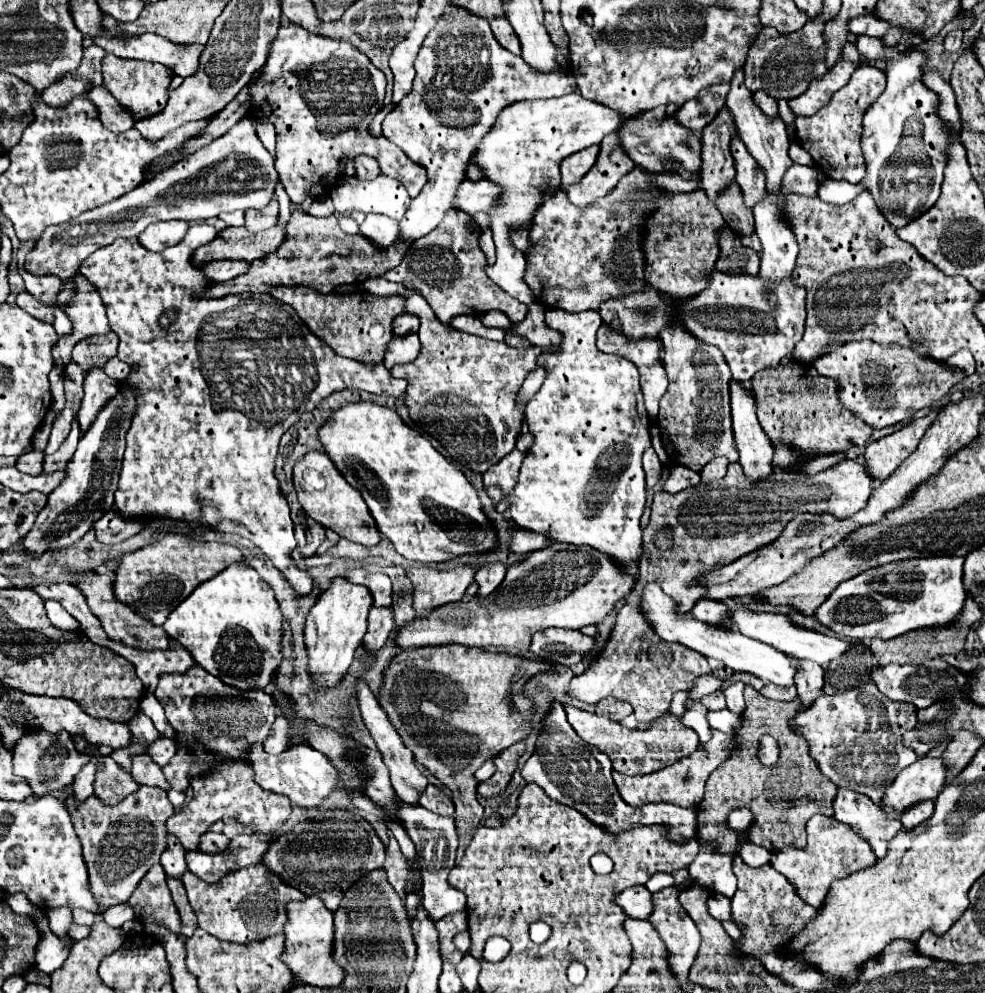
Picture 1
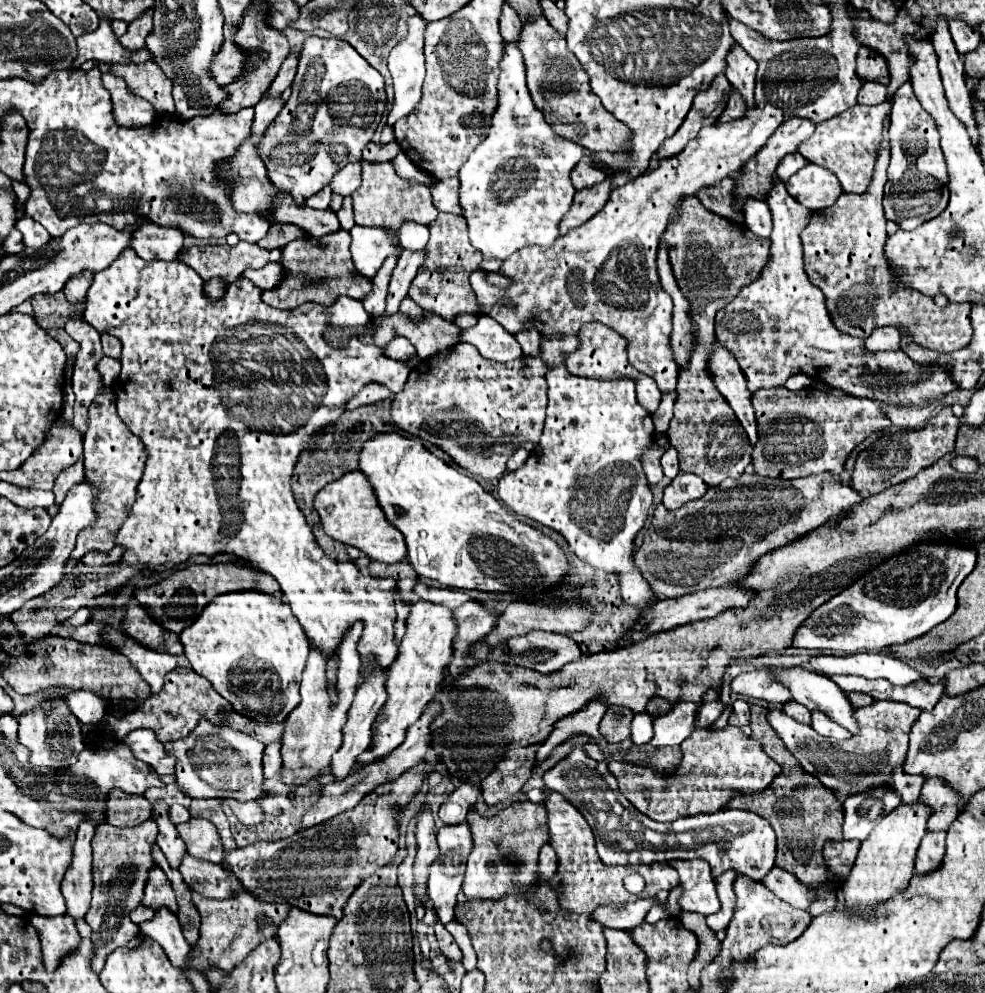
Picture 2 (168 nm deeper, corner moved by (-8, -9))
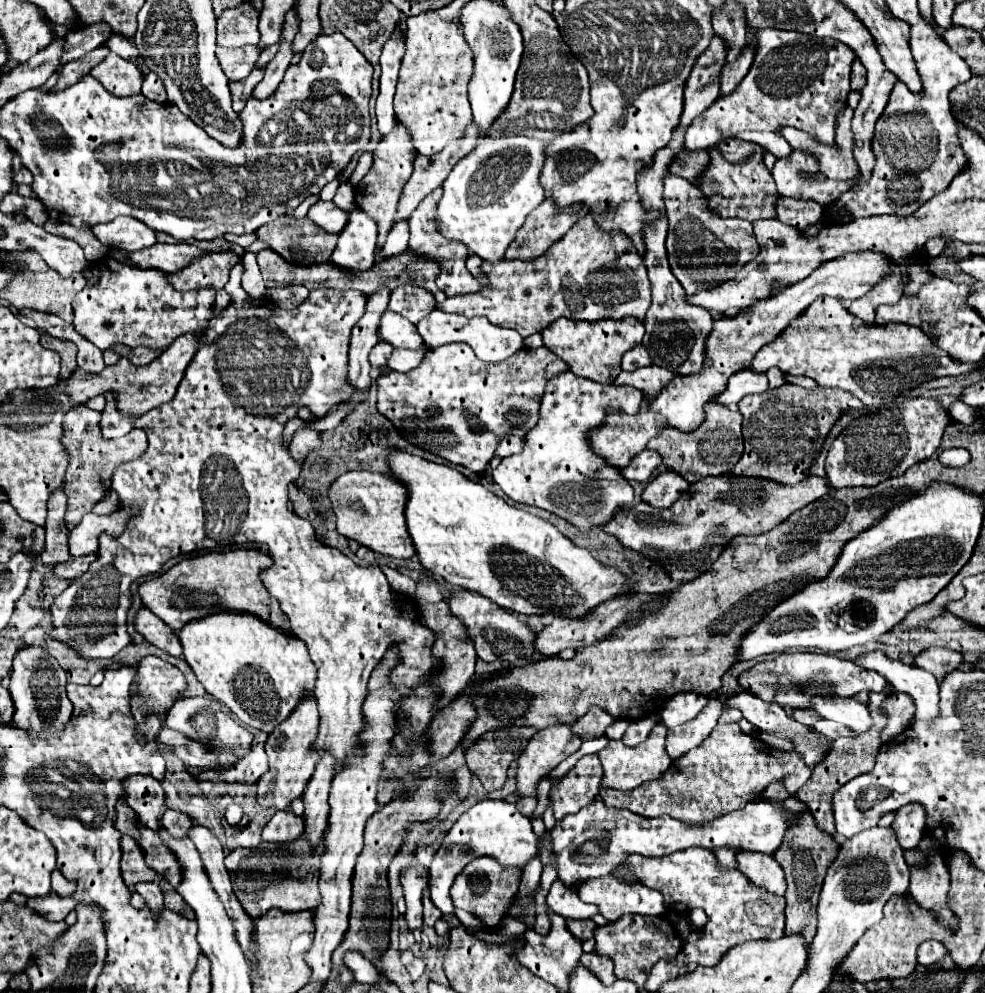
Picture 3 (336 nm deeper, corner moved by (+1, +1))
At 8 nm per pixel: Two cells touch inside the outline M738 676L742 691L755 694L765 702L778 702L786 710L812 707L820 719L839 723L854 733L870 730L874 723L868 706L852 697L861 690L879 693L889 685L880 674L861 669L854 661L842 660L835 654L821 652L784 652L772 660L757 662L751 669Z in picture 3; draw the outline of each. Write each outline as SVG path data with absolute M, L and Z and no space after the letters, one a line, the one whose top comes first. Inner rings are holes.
M784 652L776 655L772 660L757 662L751 669L738 676L737 680L742 691L755 694L765 702L778 702L786 710L810 708L812 695L836 694L842 697L853 697L861 690L879 693L889 685L880 674L861 669L861 666L856 666L854 661L842 660L835 654L821 652L791 654Z
M812 695L811 707L820 719L839 723L854 733L870 730L874 724L868 706L852 697Z

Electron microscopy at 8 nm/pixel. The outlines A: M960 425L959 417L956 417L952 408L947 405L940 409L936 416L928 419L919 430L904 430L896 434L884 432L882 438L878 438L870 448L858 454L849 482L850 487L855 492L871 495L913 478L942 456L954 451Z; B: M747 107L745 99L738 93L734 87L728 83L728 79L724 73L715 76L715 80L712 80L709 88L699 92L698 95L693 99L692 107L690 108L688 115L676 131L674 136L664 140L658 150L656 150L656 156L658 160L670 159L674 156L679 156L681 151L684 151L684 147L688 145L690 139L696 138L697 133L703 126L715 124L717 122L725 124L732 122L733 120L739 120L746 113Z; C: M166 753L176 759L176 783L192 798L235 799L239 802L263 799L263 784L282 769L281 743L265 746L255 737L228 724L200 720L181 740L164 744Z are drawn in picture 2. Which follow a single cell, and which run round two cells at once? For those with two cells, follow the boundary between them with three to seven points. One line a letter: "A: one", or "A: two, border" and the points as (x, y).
A: one
B: two, border (731, 87), (725, 107), (721, 111), (718, 121)
C: two, border (265, 746), (262, 755), (262, 774), (264, 779)

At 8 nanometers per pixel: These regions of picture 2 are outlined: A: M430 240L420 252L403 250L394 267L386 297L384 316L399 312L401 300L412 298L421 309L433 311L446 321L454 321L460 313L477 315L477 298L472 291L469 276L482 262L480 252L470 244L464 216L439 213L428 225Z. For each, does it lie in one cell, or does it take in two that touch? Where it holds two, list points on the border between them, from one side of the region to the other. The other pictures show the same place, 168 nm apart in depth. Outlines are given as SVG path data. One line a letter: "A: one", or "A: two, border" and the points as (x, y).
A: two, border (424, 250), (423, 262), (417, 268), (410, 282), (407, 292), (408, 296)

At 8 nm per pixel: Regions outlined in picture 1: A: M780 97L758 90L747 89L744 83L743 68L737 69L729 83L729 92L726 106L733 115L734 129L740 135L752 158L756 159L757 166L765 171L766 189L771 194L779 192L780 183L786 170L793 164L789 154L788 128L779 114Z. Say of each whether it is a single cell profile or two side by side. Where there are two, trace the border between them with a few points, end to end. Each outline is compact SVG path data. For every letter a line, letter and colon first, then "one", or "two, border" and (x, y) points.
A: two, border (752, 92), (751, 97), (755, 104), (767, 116), (771, 119), (779, 118)

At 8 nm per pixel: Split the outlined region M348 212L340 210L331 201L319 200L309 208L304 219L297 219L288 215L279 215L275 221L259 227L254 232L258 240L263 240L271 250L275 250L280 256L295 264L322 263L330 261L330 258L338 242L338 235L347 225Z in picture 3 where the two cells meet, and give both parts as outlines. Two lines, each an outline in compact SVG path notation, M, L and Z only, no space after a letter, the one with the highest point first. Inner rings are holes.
M319 200L309 208L306 217L308 221L319 226L319 229L339 235L343 227L347 225L348 212L340 210L332 201Z
M279 215L275 221L269 221L268 224L259 227L254 232L258 240L263 240L269 245L271 250L275 250L280 256L295 264L322 263L330 261L330 258L338 242L338 235L325 232L319 229L314 222L308 221L308 218L297 219L288 215Z

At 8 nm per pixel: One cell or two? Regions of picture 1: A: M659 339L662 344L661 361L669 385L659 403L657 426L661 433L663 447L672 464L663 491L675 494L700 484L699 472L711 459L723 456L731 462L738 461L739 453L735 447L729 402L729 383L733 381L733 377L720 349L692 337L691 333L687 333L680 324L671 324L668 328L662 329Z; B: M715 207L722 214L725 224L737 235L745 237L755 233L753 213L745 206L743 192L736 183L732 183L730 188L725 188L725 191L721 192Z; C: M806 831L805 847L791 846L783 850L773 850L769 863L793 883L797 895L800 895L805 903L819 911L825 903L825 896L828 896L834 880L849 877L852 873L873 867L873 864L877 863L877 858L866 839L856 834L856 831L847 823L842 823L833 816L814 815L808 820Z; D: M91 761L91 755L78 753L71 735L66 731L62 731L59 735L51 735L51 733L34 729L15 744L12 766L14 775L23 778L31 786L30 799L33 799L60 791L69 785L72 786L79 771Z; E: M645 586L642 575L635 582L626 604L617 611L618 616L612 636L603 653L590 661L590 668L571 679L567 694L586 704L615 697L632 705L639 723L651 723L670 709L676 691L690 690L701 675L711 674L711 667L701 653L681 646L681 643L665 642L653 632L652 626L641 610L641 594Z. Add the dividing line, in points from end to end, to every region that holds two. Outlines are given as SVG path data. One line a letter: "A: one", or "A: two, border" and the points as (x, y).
A: two, border (672, 465), (674, 463), (688, 465), (698, 472)
B: one
C: one
D: one
E: one

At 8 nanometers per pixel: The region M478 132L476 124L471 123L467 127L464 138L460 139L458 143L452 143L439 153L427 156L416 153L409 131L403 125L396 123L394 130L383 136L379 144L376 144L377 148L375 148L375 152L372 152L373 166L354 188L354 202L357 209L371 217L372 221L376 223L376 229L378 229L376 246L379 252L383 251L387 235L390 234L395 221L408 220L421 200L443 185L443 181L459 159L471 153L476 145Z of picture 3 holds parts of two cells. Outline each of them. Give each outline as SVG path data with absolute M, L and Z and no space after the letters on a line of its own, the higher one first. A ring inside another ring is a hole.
M396 123L394 130L381 138L376 144L373 154L373 166L355 189L355 207L371 217L376 223L376 246L378 251L383 251L386 245L387 235L390 234L391 227L397 220L398 209L401 205L402 195L405 192L407 181L411 179L413 171L412 159L415 158L416 151L411 142L409 131Z
M471 123L467 127L464 138L458 143L452 143L431 156L416 153L415 158L412 159L411 179L407 181L398 209L398 221L408 220L421 200L443 185L443 181L459 159L471 153L471 150L475 148L478 132L476 124Z

